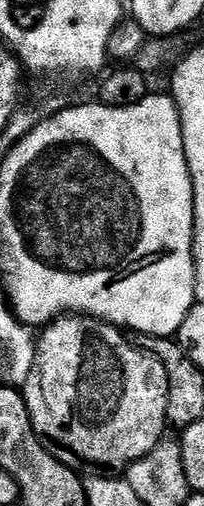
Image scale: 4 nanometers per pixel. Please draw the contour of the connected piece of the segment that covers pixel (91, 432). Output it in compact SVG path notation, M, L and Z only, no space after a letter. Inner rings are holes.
M62 316L49 323L40 331L39 341L36 343L33 366L24 375L23 393L29 419L33 425L37 439L43 444L43 448L51 456L55 456L67 468L77 471L82 476L93 476L100 472L105 476L121 476L128 471L131 464L135 464L143 456L147 456L166 437L167 431L167 404L169 403L169 381L165 365L152 354L146 354L144 350L138 350L132 341L124 338L122 331L118 327L101 321L100 318L90 318L88 316Z

